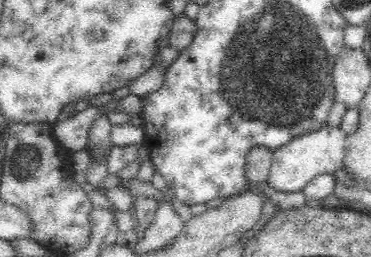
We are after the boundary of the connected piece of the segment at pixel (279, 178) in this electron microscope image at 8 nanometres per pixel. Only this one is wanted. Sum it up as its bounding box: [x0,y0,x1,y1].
[268,124,347,192]

